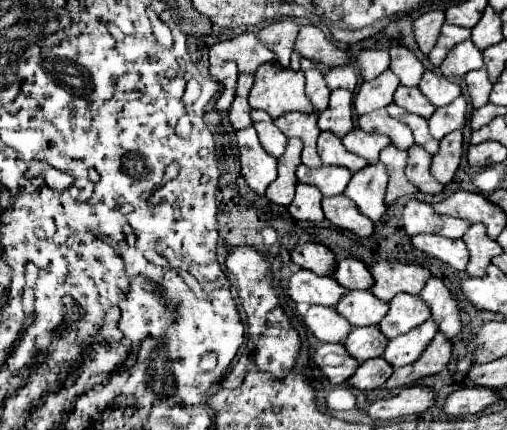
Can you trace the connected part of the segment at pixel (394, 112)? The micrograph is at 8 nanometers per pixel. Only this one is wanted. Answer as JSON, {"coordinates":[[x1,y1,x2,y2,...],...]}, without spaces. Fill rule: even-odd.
{"coordinates":[[389,104,389,106,387,106,387,112,389,112,393,118,405,122,405,124,413,130,415,142,417,142,419,146,423,146,429,154,435,154,435,152,439,150,439,142,429,134,429,124,427,124,425,118,421,118,421,116,417,116,417,114,411,114,411,112,399,108,397,104]]}

